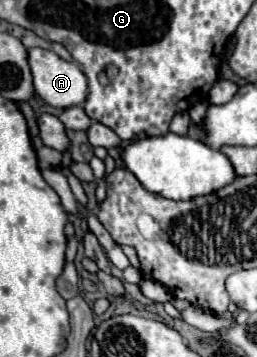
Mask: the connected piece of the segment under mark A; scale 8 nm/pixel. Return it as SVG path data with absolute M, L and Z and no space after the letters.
M27 50L29 68L33 74L35 94L49 106L83 106L85 104L85 74L75 62L61 60L53 50Z

